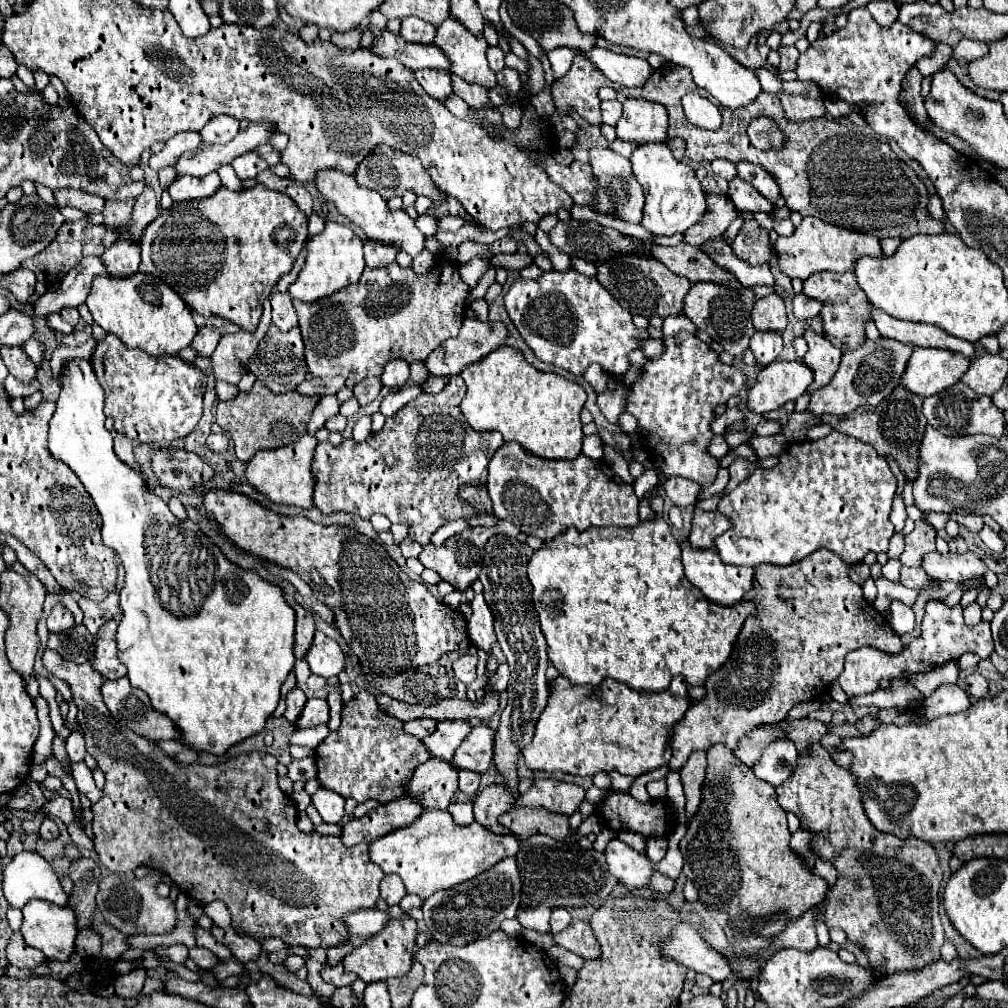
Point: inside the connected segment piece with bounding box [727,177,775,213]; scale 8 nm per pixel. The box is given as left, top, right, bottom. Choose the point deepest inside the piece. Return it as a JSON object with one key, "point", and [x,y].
{"point":[745,198]}

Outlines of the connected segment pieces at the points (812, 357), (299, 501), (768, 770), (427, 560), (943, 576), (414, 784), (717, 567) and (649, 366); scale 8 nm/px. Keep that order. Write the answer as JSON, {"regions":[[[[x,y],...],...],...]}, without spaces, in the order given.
{"regions":[[[[807,329],[803,337],[809,343],[809,351],[803,357],[803,363],[813,371],[813,383],[809,385],[809,393],[813,393],[833,379],[839,367],[841,351],[823,335],[817,335],[811,329]]],[[[305,435],[291,445],[285,445],[273,451],[257,451],[257,455],[253,455],[253,459],[247,463],[247,471],[245,471],[249,485],[259,493],[263,493],[273,503],[311,509],[313,507],[311,461],[313,461],[315,445],[317,445],[317,439],[311,435]]],[[[781,739],[777,743],[769,743],[769,747],[765,747],[765,751],[761,753],[761,759],[755,761],[753,773],[757,779],[779,787],[795,771],[797,755],[799,753],[791,741]]],[[[473,527],[473,529],[465,529],[453,537],[449,537],[441,547],[435,547],[431,543],[427,543],[419,555],[419,561],[427,567],[433,569],[435,573],[439,573],[439,577],[447,583],[451,583],[457,591],[465,591],[471,587],[471,583],[477,579],[479,571],[481,571],[481,561],[483,561],[483,547],[487,543],[487,539],[495,535],[493,527]]],[[[937,551],[925,555],[923,569],[929,577],[937,581],[955,581],[965,583],[969,579],[983,579],[987,567],[985,563],[971,551],[967,553],[947,553],[939,555]]],[[[429,759],[421,763],[409,783],[405,795],[417,795],[425,809],[447,809],[457,791],[457,769],[443,759]]],[[[683,543],[683,567],[685,567],[685,577],[701,589],[701,593],[717,605],[737,605],[743,595],[753,589],[753,567],[735,567],[735,565],[725,565],[719,555],[711,549],[693,549],[689,543]]],[[[681,331],[663,341],[663,357],[647,361],[641,379],[629,389],[627,413],[635,415],[639,425],[651,433],[645,441],[653,451],[661,477],[687,477],[709,487],[719,471],[719,461],[707,453],[713,437],[709,427],[715,415],[713,407],[735,397],[745,387],[745,375],[733,365],[723,365],[717,353],[691,333]]]]}

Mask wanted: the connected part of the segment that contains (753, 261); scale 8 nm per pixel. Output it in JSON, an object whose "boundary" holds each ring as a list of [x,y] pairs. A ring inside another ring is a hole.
{"boundary":[[[747,219],[743,223],[735,241],[731,243],[731,251],[749,265],[763,265],[769,261],[769,257],[773,257],[769,233],[755,219]]]}

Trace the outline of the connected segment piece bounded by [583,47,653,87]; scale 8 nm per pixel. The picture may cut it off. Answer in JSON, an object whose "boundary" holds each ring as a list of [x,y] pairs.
{"boundary":[[[593,47],[583,51],[583,55],[613,83],[625,87],[643,87],[649,75],[653,73],[651,65],[641,57],[629,57],[621,53],[614,53],[609,49]]]}

